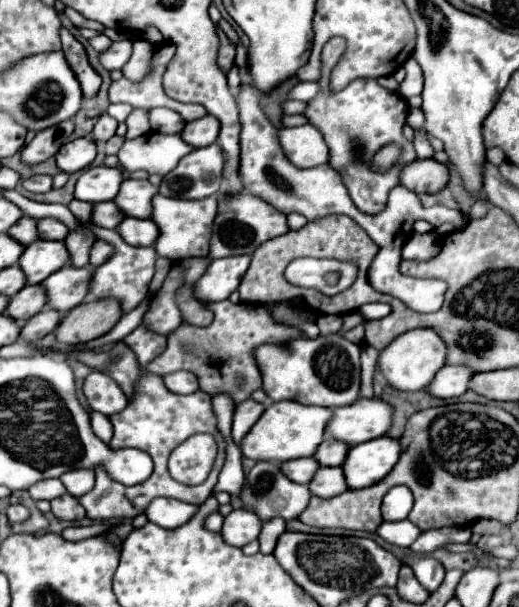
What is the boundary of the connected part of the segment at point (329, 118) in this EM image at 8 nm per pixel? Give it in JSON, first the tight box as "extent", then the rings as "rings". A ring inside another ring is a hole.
{"extent":[305,38,417,212],"rings":[[[331,38],[325,44],[321,54],[323,58],[323,76],[319,80],[321,94],[307,104],[305,116],[311,120],[315,128],[323,132],[331,154],[329,164],[343,174],[343,180],[347,184],[349,196],[355,202],[355,206],[365,212],[381,212],[387,204],[389,190],[399,184],[399,170],[401,170],[399,166],[417,160],[413,142],[403,136],[403,124],[407,120],[409,108],[403,96],[399,96],[397,92],[389,92],[387,88],[379,86],[377,80],[373,78],[355,78],[347,84],[347,88],[339,92],[329,92],[331,70],[341,60],[343,52],[345,52],[343,38]],[[387,142],[399,142],[403,146],[403,156],[395,164],[395,170],[391,170],[389,174],[375,174],[369,170],[369,162],[375,156],[375,152]]]}

